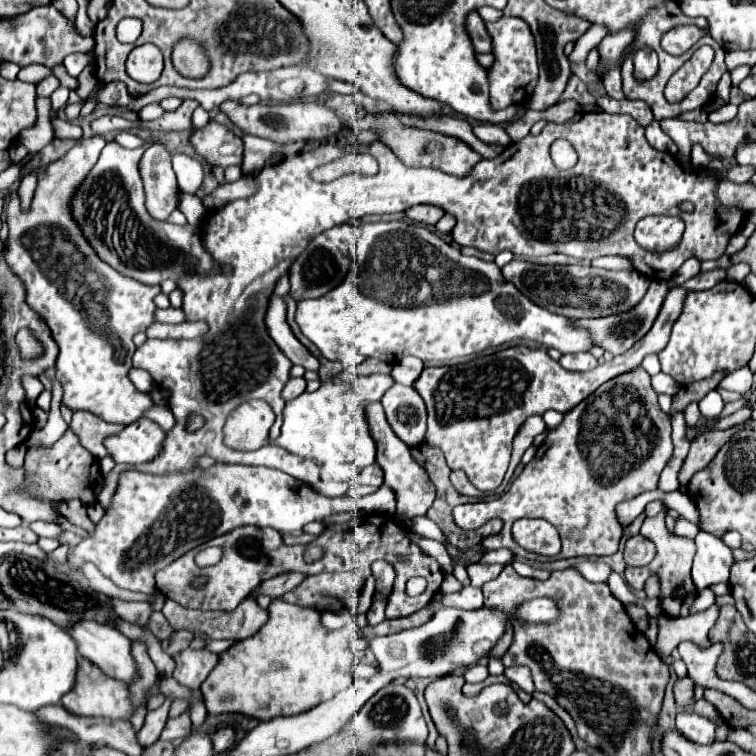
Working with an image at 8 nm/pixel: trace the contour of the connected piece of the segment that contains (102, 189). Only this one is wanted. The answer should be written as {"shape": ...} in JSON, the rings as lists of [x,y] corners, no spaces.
{"shape":[[[151,140],[135,150],[125,150],[115,142],[107,142],[97,164],[71,196],[71,216],[81,226],[89,246],[97,250],[103,262],[109,262],[119,274],[143,284],[161,284],[163,280],[181,280],[183,276],[209,276],[217,262],[203,248],[201,236],[193,226],[177,226],[171,222],[157,222],[149,218],[143,204],[143,184],[137,170],[143,150]]]}

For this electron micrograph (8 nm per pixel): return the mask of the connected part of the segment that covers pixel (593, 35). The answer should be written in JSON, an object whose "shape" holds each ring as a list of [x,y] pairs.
{"shape":[[[593,24],[581,38],[577,38],[575,46],[573,46],[573,52],[569,54],[569,62],[571,64],[581,64],[587,60],[587,54],[605,38],[607,34],[607,28],[601,26],[601,24]]]}

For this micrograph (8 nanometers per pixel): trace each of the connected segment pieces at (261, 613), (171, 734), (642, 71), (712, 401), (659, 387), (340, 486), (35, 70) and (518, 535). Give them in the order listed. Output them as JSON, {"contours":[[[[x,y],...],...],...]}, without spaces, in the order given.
{"contours":[[[[245,598],[235,610],[231,612],[217,612],[217,610],[191,610],[191,608],[183,608],[173,600],[167,600],[163,606],[163,614],[169,620],[171,626],[175,626],[175,630],[189,630],[189,632],[197,632],[203,630],[209,638],[219,638],[219,640],[241,640],[241,638],[251,638],[253,634],[257,634],[257,630],[267,622],[267,610],[261,610],[259,604],[253,598]]],[[[189,709],[177,718],[169,718],[160,735],[160,740],[173,741],[177,738],[185,738],[192,728]]],[[[651,48],[637,50],[635,56],[633,56],[633,62],[635,62],[635,72],[633,74],[639,82],[645,82],[645,80],[653,78],[653,74],[657,74],[657,70],[659,70],[657,54]]],[[[711,390],[701,402],[699,402],[699,410],[701,410],[701,414],[703,414],[703,418],[713,418],[713,420],[717,420],[719,418],[719,414],[723,412],[723,398],[719,396],[719,392],[717,390]]],[[[663,372],[651,376],[651,386],[653,386],[653,390],[657,394],[669,394],[669,396],[677,394],[677,390],[679,390],[679,384],[671,376]]],[[[347,482],[315,484],[313,488],[315,488],[319,494],[325,494],[325,496],[345,496],[345,494],[349,494],[349,484],[347,484]]],[[[25,66],[25,68],[21,68],[21,72],[17,74],[17,78],[25,80],[25,82],[37,84],[37,82],[41,82],[41,80],[45,78],[45,74],[49,74],[49,72],[51,72],[51,70],[49,70],[47,66]]],[[[517,520],[511,528],[513,540],[535,554],[557,556],[561,552],[559,532],[545,520]]]]}

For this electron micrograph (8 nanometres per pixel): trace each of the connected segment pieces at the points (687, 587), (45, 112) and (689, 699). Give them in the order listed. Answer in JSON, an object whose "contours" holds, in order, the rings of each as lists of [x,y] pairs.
{"contours":[[[[659,514],[655,518],[645,518],[645,522],[641,526],[641,534],[645,534],[645,538],[649,538],[657,546],[657,556],[647,566],[627,568],[625,570],[627,584],[633,590],[643,590],[645,582],[651,576],[657,576],[659,582],[661,582],[659,602],[661,602],[663,614],[669,616],[669,618],[685,618],[685,616],[689,616],[691,606],[695,604],[695,598],[697,598],[697,588],[693,586],[693,580],[691,580],[691,562],[695,558],[695,542],[669,532],[667,526],[665,526],[665,514]]],[[[37,96],[37,112],[39,112],[39,123],[34,124],[28,129],[38,129],[38,131],[30,131],[31,137],[34,139],[22,139],[22,135],[27,133],[28,129],[21,131],[19,141],[23,144],[28,153],[39,153],[47,144],[53,142],[55,138],[55,130],[53,130],[53,106],[51,100],[45,96]]],[[[679,678],[675,682],[675,688],[673,688],[673,694],[675,694],[675,704],[679,710],[687,710],[695,704],[695,694],[693,694],[693,680],[691,678]]]]}

